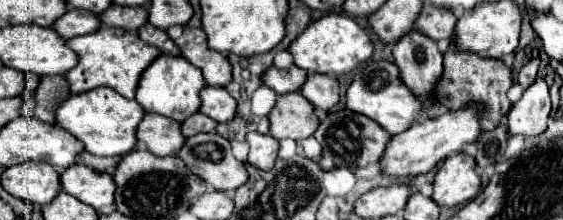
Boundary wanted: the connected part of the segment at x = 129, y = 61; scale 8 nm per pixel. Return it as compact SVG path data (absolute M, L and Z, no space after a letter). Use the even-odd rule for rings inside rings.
M100 27L96 33L70 39L68 45L80 57L80 63L66 73L72 93L84 93L106 85L106 87L114 87L114 91L118 91L126 99L134 99L142 71L162 53L158 51L158 47L150 47L148 43L142 43L142 39L138 39L136 33L122 31L116 27Z

